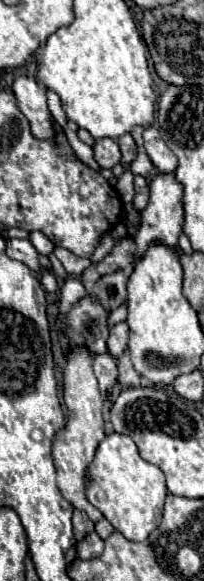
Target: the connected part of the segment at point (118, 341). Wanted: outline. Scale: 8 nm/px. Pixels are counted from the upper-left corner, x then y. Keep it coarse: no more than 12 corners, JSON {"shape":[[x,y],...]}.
{"shape":[[125,321],[109,331],[107,349],[119,359],[127,347]]}

